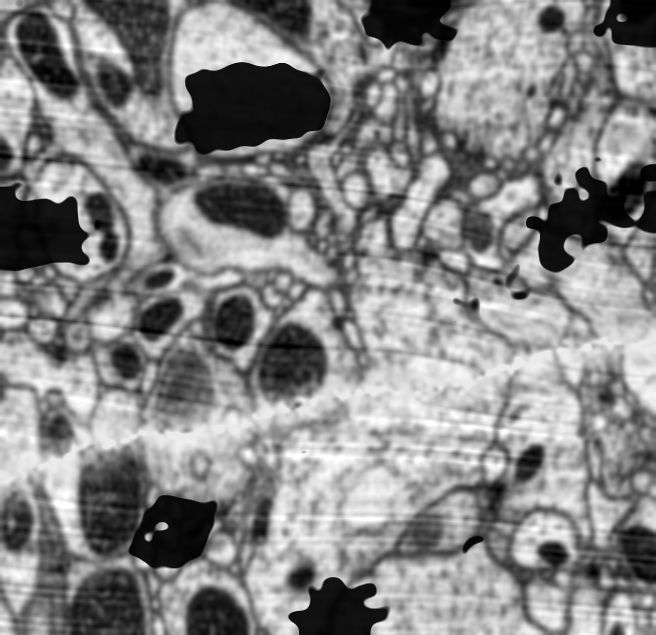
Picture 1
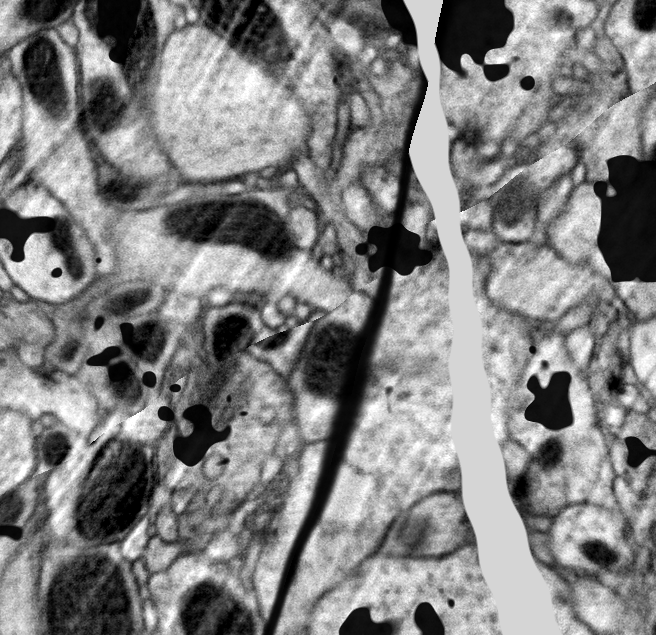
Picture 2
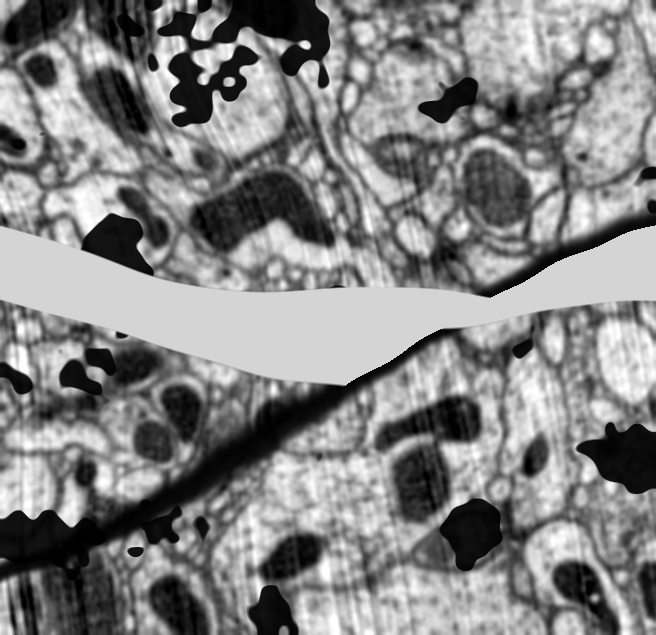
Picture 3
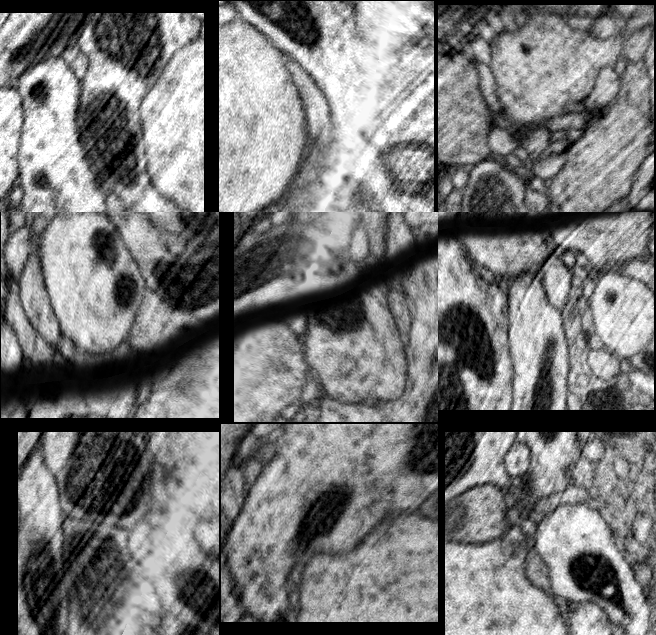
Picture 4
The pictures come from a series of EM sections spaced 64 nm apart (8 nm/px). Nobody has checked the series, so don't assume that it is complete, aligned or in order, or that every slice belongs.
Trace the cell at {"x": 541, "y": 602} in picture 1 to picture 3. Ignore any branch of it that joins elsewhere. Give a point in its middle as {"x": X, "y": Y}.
{"x": 570, "y": 633}

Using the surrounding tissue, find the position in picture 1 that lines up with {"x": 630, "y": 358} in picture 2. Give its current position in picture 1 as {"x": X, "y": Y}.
{"x": 622, "y": 374}

